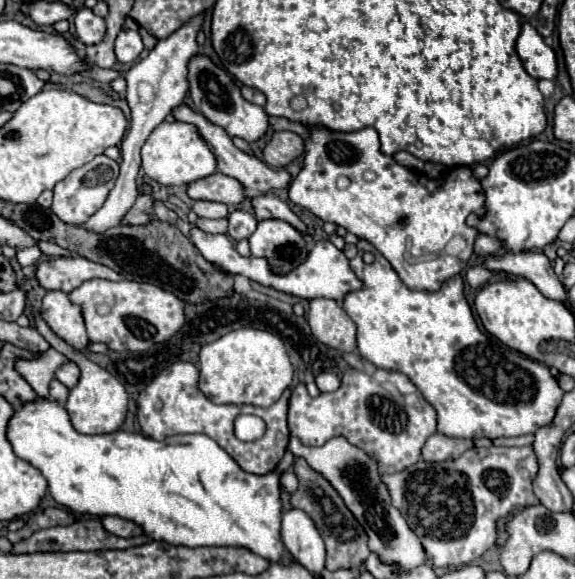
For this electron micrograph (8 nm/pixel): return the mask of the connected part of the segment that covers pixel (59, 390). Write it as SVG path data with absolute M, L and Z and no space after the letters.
M56 378L50 382L50 398L56 400L58 404L64 404L68 398L68 388L62 382L58 382Z

